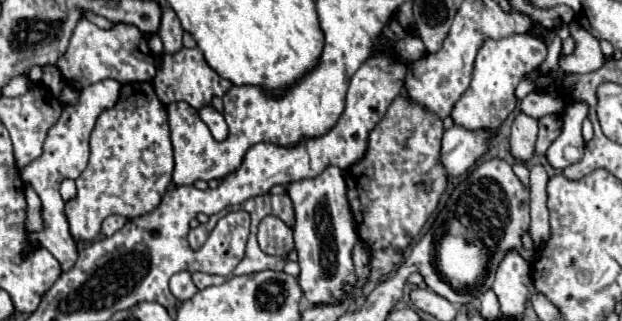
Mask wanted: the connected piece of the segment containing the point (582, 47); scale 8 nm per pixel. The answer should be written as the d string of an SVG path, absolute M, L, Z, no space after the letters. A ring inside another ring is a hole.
M570 22L568 28L576 46L572 54L560 56L560 70L574 74L586 74L598 70L606 60L600 50L600 42L582 26L578 26L578 22Z

